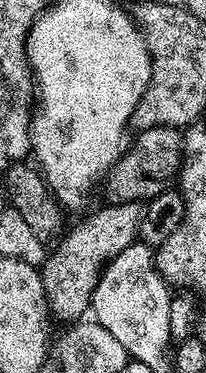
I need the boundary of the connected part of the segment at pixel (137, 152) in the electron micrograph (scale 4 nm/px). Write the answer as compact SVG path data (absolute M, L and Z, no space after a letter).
M151 127L140 131L104 180L103 190L108 190L112 203L147 201L169 190L179 180L180 166L184 160L184 137L174 127Z

